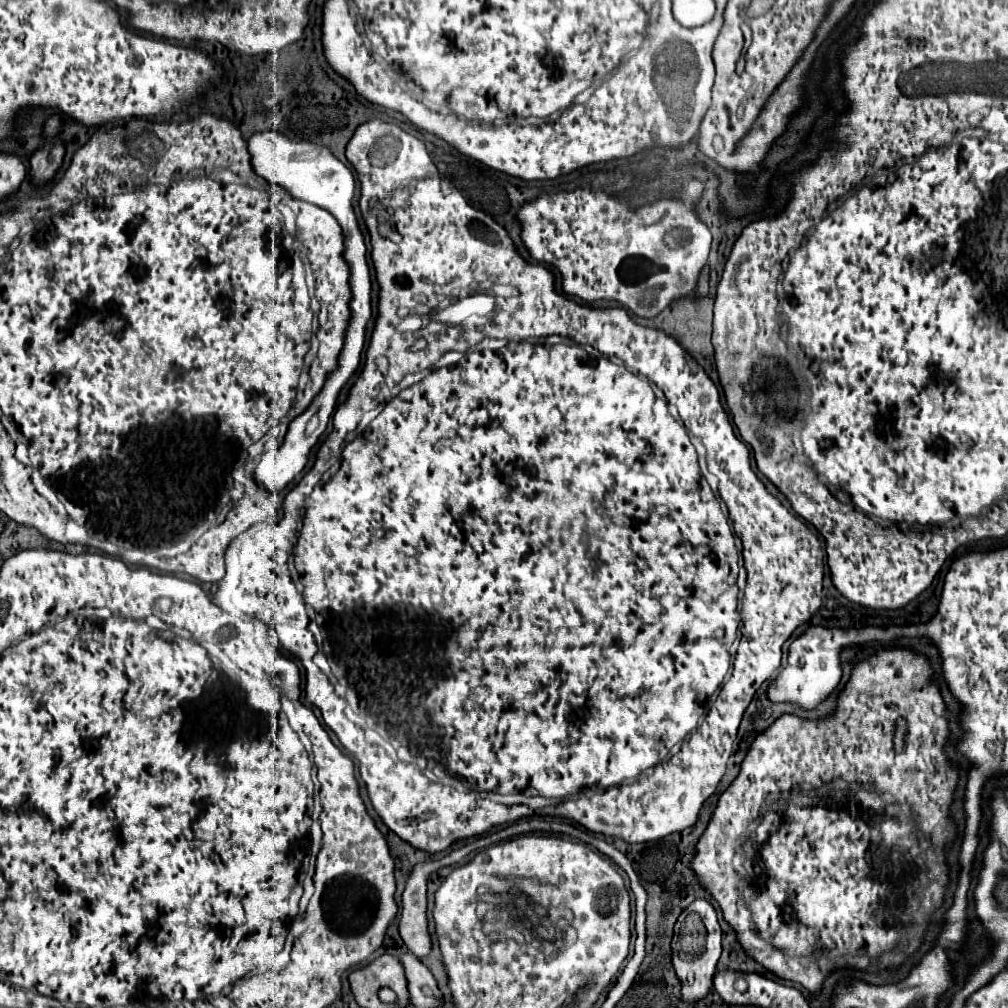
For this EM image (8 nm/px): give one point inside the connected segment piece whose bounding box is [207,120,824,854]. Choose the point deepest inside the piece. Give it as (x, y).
(607, 595)

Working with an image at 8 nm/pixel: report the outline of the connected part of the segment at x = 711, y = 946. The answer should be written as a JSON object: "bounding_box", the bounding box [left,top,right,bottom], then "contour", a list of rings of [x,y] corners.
{"bounding_box":[671,900,721,1002],"contour":[[[695,900],[677,918],[675,936],[671,940],[671,962],[681,982],[683,1002],[699,1002],[709,994],[713,986],[713,976],[717,972],[719,956],[721,956],[721,928],[717,922],[715,908],[707,900]]]}

